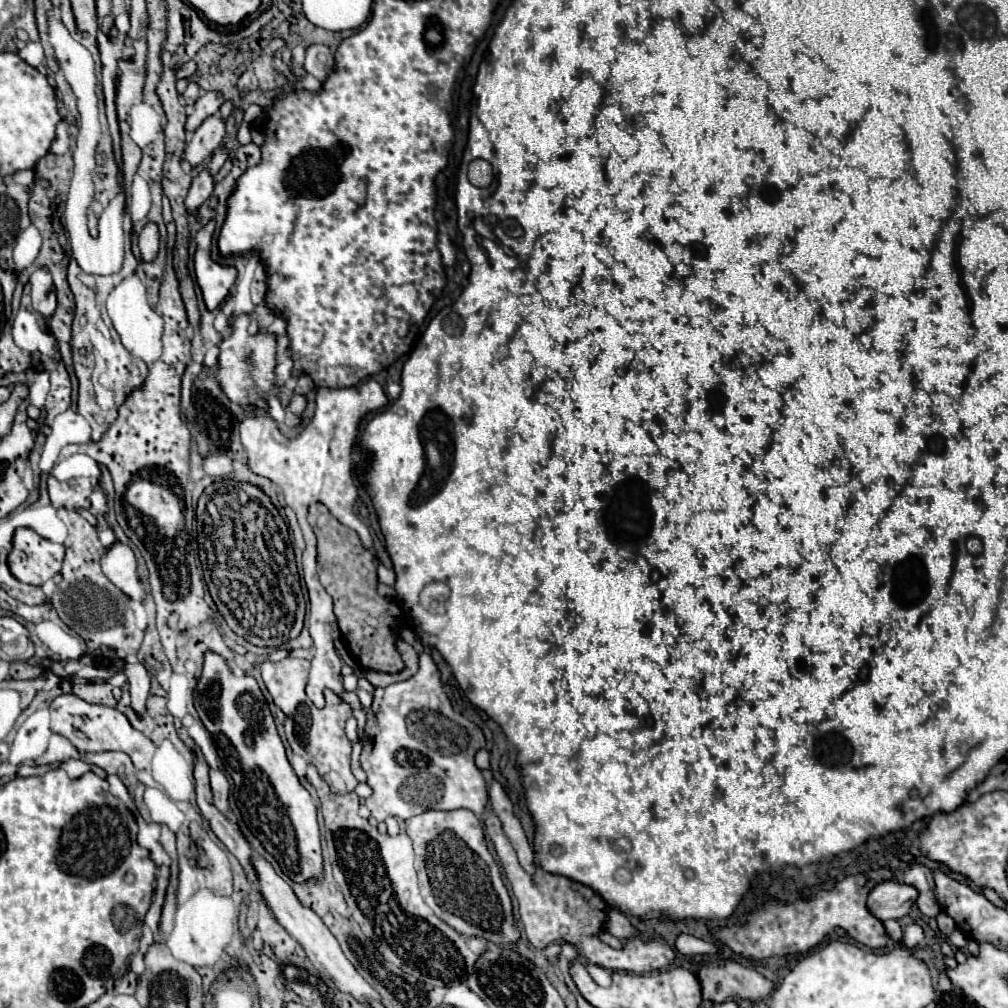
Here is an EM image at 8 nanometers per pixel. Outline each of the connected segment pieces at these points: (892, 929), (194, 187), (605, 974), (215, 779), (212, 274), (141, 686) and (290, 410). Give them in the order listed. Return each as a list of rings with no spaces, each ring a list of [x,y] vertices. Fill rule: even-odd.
[[[891,919],[885,921],[883,925],[888,933],[888,936],[894,941],[894,943],[899,943],[899,941],[902,939],[903,933],[898,921]]]
[[[202,169],[192,179],[192,185],[190,185],[190,191],[188,191],[188,197],[186,197],[188,211],[196,211],[212,195],[212,189],[214,189],[214,181],[212,181],[210,171],[208,169]]]
[[[586,961],[585,967],[587,968],[589,974],[599,985],[608,987],[612,983],[611,974],[608,970],[602,969],[602,967],[588,963]]]
[[[210,769],[210,785],[212,785],[212,795],[214,795],[214,805],[224,815],[230,815],[230,807],[228,807],[228,791],[230,791],[230,785],[228,785],[228,779],[220,771]]]
[[[210,221],[196,235],[196,253],[194,253],[194,273],[200,285],[204,303],[208,309],[216,309],[230,291],[230,283],[234,281],[236,269],[228,269],[222,263],[212,261],[210,245],[212,245],[214,221]]]
[[[142,663],[126,665],[124,669],[128,683],[130,683],[130,697],[132,697],[132,709],[138,717],[144,717],[146,713],[146,699],[150,695],[150,675]]]
[[[294,395],[290,399],[290,403],[286,405],[286,413],[288,413],[288,417],[300,417],[304,407],[306,407],[306,399],[302,395]]]

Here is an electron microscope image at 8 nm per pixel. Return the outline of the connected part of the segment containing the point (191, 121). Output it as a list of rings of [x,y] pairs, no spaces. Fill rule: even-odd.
[[[206,91],[194,105],[194,111],[188,115],[188,121],[186,121],[186,129],[188,131],[194,131],[198,125],[202,125],[204,119],[208,119],[210,115],[218,113],[220,105],[224,103],[224,97],[222,93],[218,91]]]

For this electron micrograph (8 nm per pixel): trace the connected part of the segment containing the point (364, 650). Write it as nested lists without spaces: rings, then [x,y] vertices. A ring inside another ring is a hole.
[[[314,503],[308,509],[308,523],[312,525],[318,539],[318,575],[320,583],[334,599],[334,615],[338,619],[340,633],[360,667],[382,671],[382,673],[398,673],[404,669],[404,661],[396,651],[396,621],[402,615],[400,607],[386,597],[376,593],[378,577],[376,577],[376,557],[368,551],[360,537],[338,523],[330,511],[322,503]],[[366,619],[376,619],[374,625],[368,625]]]

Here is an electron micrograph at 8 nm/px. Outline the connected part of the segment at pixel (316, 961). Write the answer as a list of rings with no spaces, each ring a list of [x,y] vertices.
[[[254,855],[254,867],[256,867],[256,871],[258,871],[260,893],[262,893],[264,901],[266,901],[266,905],[270,907],[270,911],[274,913],[274,917],[278,919],[278,923],[302,945],[302,949],[304,949],[306,957],[312,961],[312,965],[314,965],[322,975],[330,977],[332,983],[338,987],[338,991],[352,995],[356,1001],[366,1003],[366,1005],[370,1005],[372,1001],[380,1001],[380,995],[362,979],[362,975],[360,975],[360,973],[354,969],[354,965],[346,959],[346,955],[342,953],[342,949],[340,949],[336,937],[330,933],[330,929],[326,929],[326,925],[322,923],[322,919],[320,919],[312,909],[304,907],[304,905],[296,899],[296,895],[294,895],[294,891],[290,889],[290,885],[288,885],[282,877],[276,875],[276,871],[272,869],[272,865],[270,865],[266,859]]]

